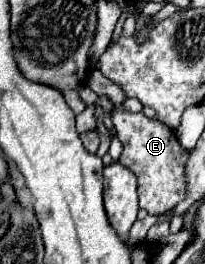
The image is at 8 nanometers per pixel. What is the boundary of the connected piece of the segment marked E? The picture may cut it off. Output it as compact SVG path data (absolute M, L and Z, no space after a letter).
M115 106L111 112L111 120L113 130L123 144L123 154L119 162L137 176L139 208L157 216L177 206L185 196L185 164L189 158L189 150L181 148L171 128L147 118L143 112L133 114L123 110L121 106Z

